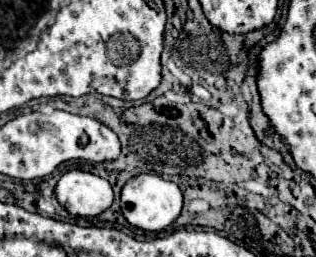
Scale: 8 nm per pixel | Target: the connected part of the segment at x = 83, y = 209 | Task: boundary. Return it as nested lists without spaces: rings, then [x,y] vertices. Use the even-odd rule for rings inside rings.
[[[79,169],[67,171],[59,179],[55,197],[77,217],[97,217],[113,205],[113,189],[109,181]]]

